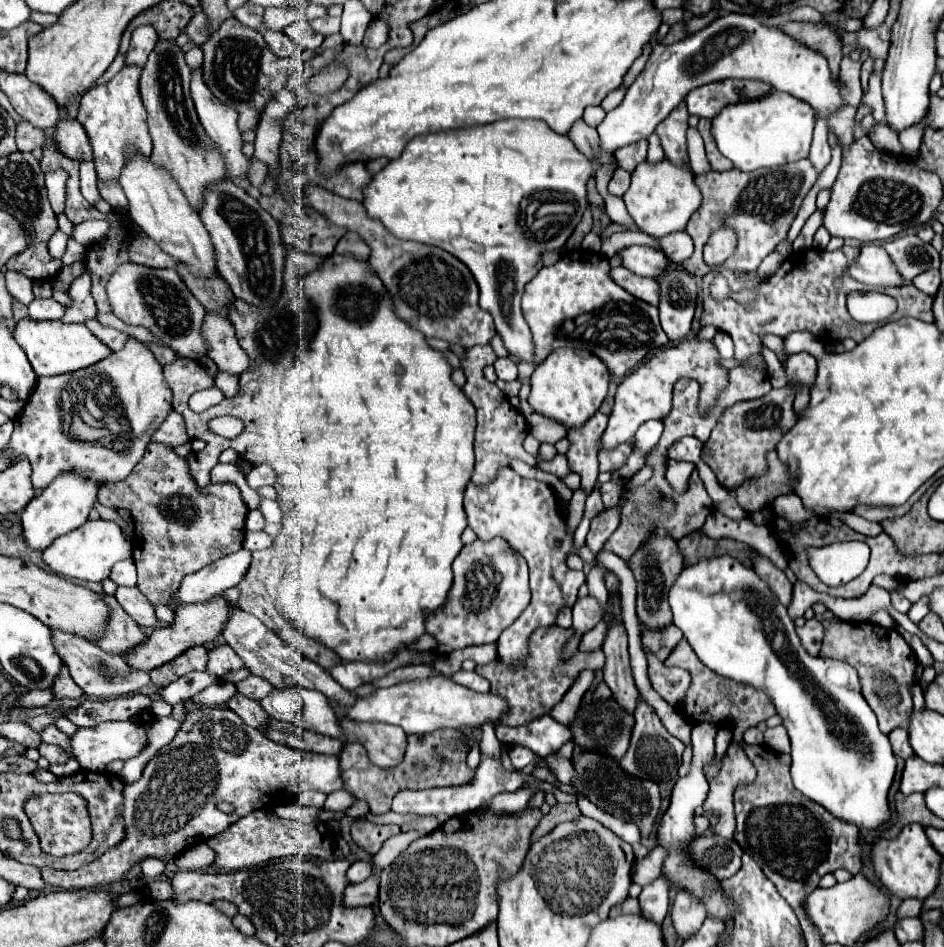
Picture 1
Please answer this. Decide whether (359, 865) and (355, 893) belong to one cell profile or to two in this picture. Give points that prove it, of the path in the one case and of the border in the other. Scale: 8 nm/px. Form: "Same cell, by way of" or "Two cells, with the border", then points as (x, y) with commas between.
Two cells, with the border (351, 883), (357, 884), (362, 882), (362, 880), (366, 880), (366, 878), (369, 878), (371, 875), (373, 875), (373, 871), (375, 869)

